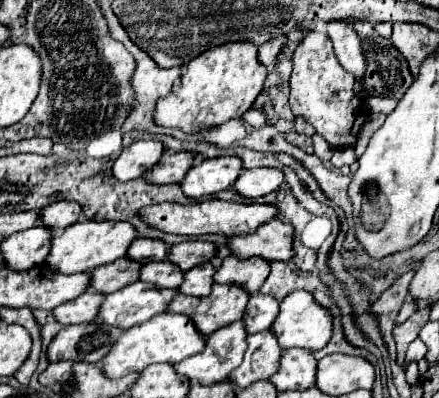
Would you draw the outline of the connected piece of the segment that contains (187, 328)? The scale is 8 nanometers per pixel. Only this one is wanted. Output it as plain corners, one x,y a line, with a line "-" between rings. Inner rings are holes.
168,310
166,314
154,316
150,322
144,322
126,330
126,334
122,334
118,342
114,342
114,350
110,350
110,354
100,362
100,366
102,370
106,370
108,378
120,378
130,372
142,372
146,366
154,362
178,364
184,358
202,352
204,348
206,348
206,338
198,332
190,316

